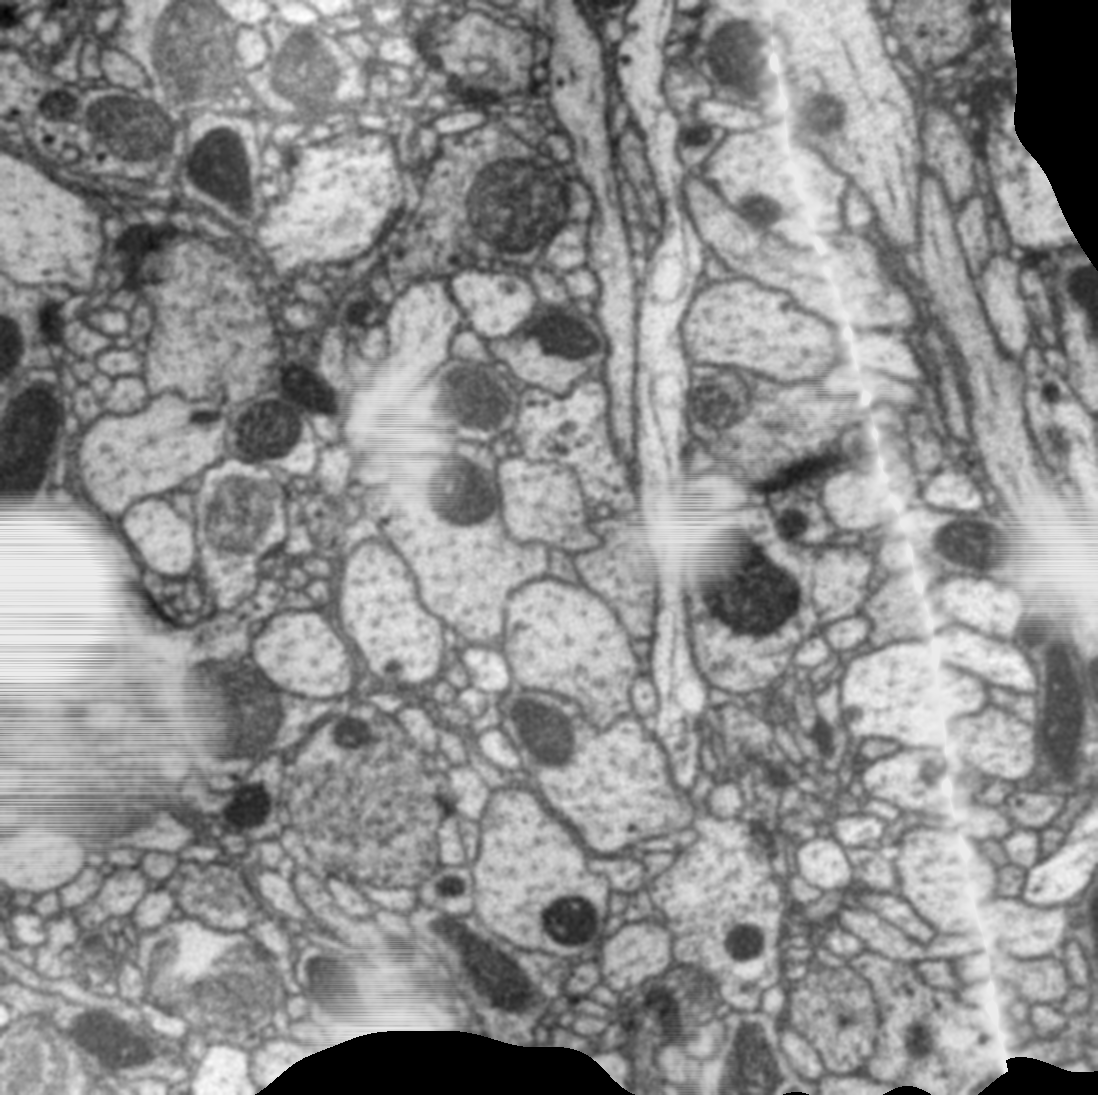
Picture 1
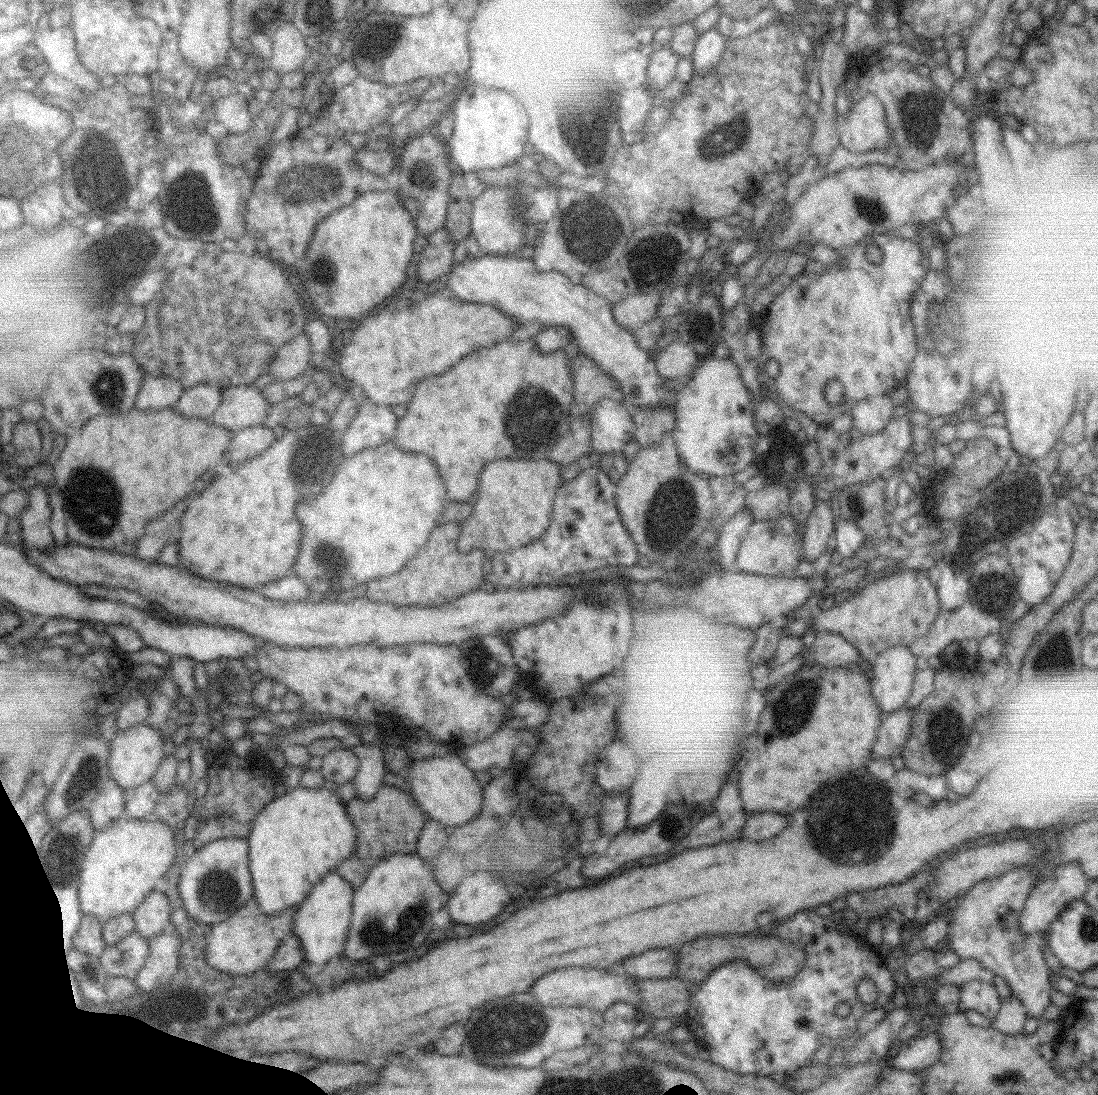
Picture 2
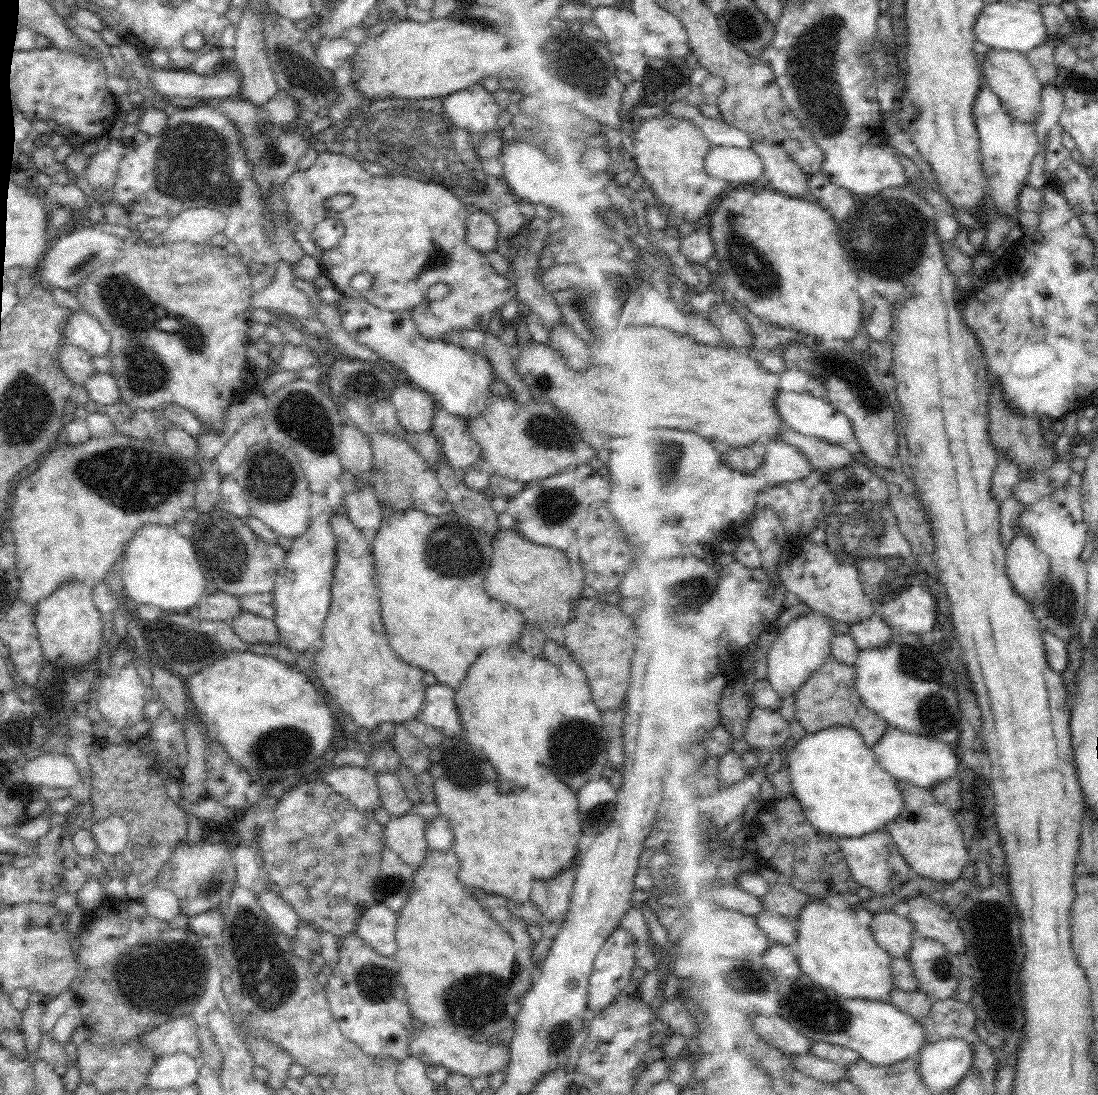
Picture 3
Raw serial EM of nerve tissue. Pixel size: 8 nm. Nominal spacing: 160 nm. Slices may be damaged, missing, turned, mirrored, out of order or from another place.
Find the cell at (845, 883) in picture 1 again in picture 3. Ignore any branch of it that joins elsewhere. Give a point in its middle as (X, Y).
(731, 935)

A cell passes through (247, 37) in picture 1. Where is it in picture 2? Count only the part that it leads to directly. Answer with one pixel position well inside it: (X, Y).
(965, 213)

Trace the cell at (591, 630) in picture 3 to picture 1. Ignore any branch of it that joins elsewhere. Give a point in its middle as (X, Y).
(621, 570)

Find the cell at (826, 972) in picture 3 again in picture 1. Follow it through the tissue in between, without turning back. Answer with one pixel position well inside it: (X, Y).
(949, 882)

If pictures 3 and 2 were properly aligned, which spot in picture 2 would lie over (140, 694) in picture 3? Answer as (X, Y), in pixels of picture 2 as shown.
(368, 118)

